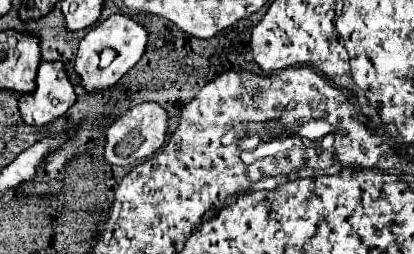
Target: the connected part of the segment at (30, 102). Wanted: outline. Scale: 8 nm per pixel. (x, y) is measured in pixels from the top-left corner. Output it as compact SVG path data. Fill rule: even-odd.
M42 62L38 66L36 90L18 96L18 108L24 124L46 126L64 116L76 102L74 88L64 72L64 62Z

